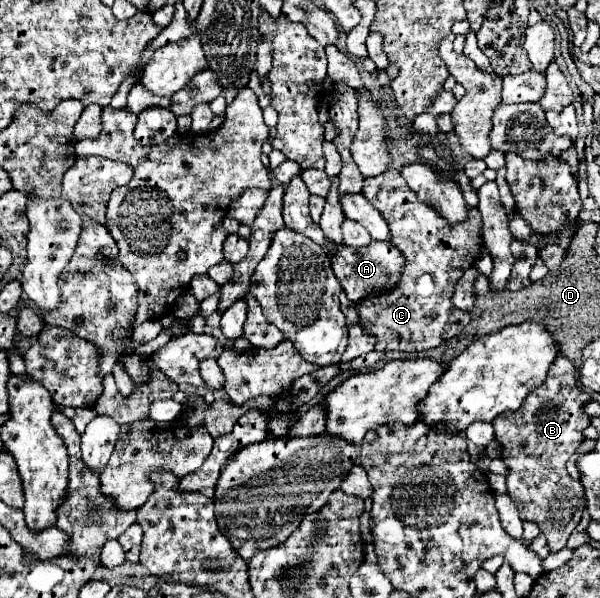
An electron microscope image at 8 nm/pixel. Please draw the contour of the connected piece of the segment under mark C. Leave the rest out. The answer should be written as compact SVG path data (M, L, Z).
M388 169L378 177L366 179L362 193L384 215L384 219L388 221L390 233L392 233L392 245L396 245L402 251L402 255L406 257L402 281L396 289L392 289L390 293L372 295L368 301L356 305L362 327L378 339L376 351L426 351L426 349L442 345L446 339L460 335L462 329L470 321L470 313L458 311L452 305L452 293L454 293L456 281L462 277L462 273L468 267L474 265L474 261L478 259L478 255L482 251L482 239L480 239L482 219L480 219L478 209L470 209L468 221L452 227L432 207L428 207L416 199L416 193L406 185L404 177L400 175L400 169Z

